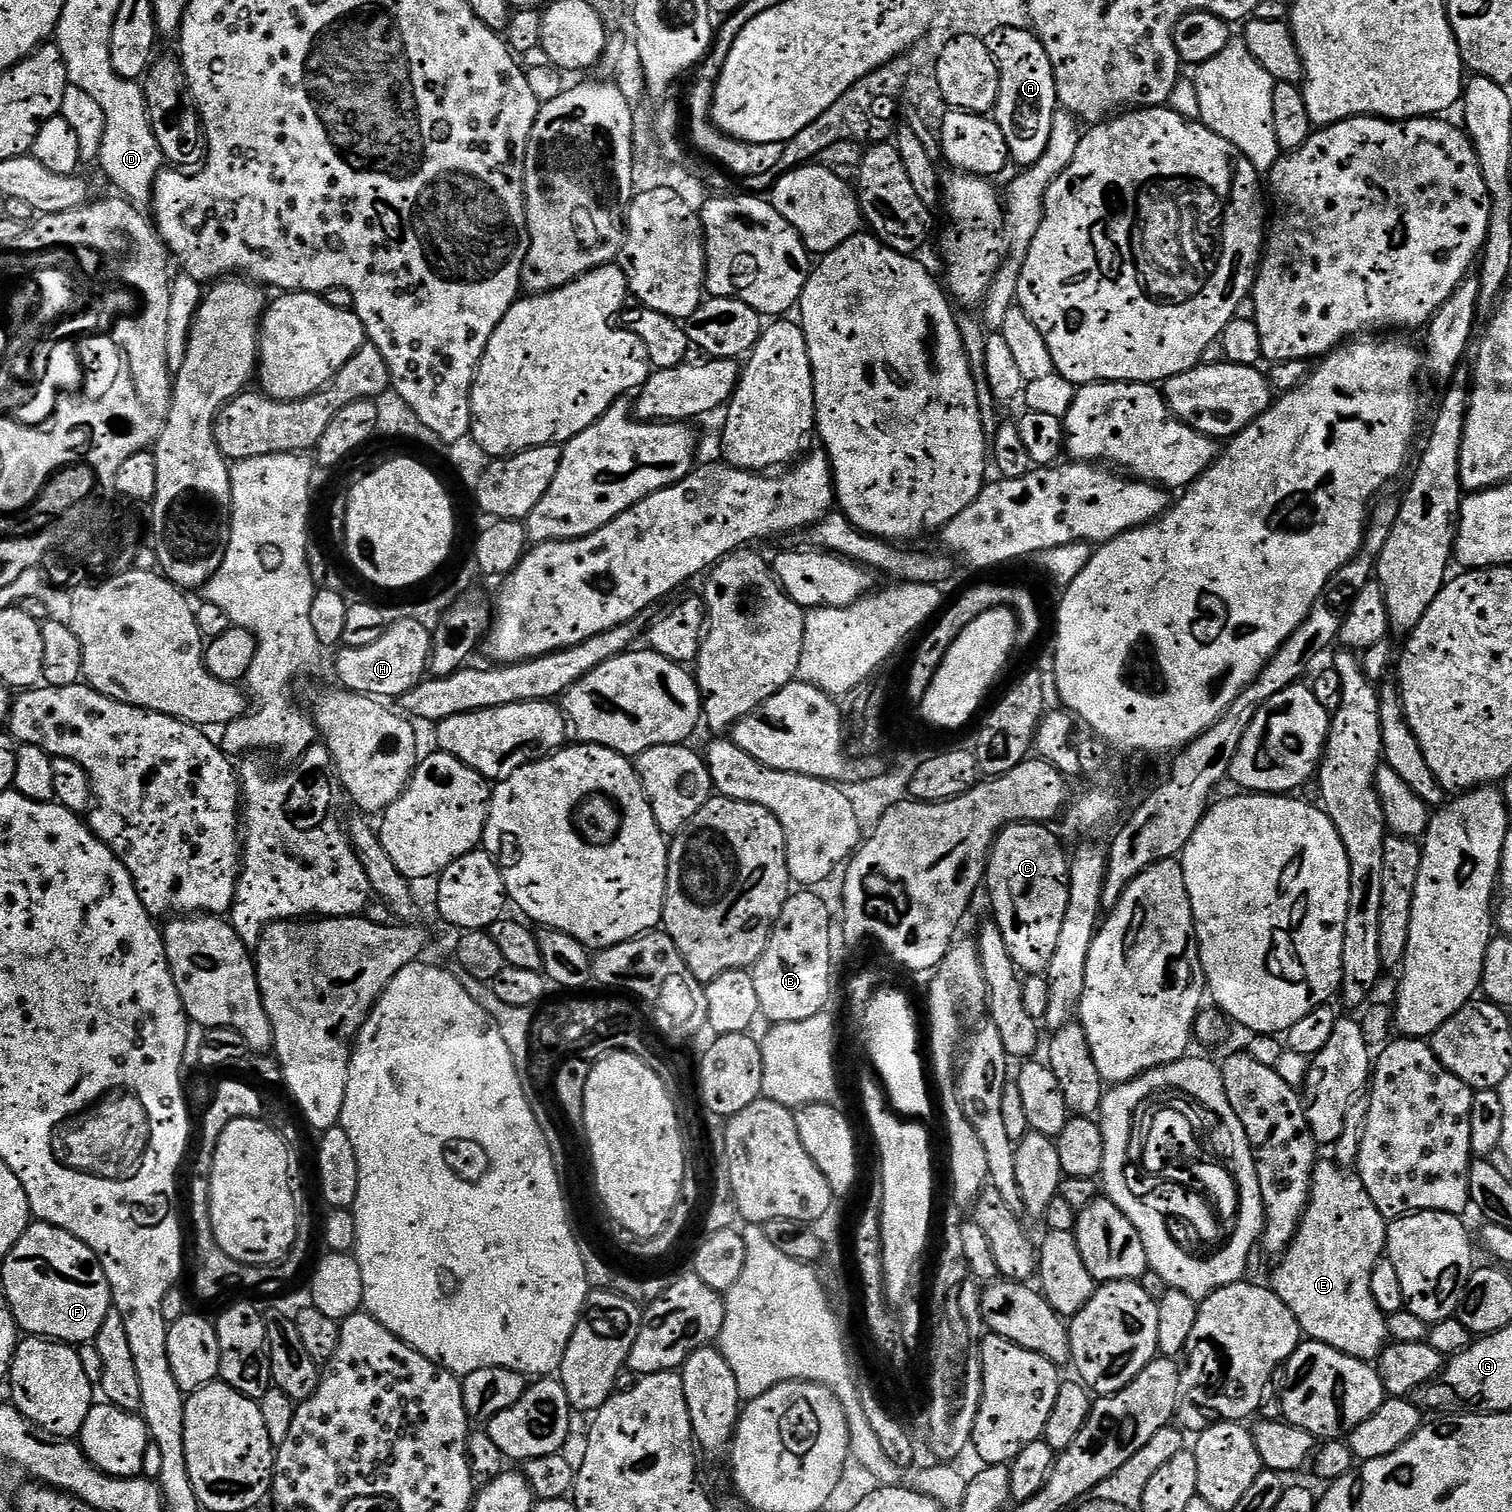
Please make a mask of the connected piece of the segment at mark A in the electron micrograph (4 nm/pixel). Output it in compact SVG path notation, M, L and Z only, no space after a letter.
M1027 27L995 30L988 36L986 43L1000 71L998 102L994 109L995 122L1006 136L1011 163L1031 166L1046 151L1046 142L1050 142L1050 126L1054 126L1054 114L1058 111L1050 58L1044 44Z

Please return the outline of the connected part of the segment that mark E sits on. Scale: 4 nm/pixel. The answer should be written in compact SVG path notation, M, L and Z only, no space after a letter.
M1321 1159L1316 1165L1308 1208L1292 1244L1279 1257L1277 1264L1280 1265L1272 1272L1270 1287L1286 1306L1290 1306L1290 1314L1294 1314L1307 1339L1322 1342L1347 1356L1372 1362L1390 1340L1388 1317L1378 1310L1378 1302L1374 1302L1374 1294L1370 1294L1370 1274L1374 1274L1374 1266L1385 1255L1388 1246L1389 1221L1384 1219L1378 1206L1370 1202L1370 1194L1366 1194L1366 1186L1362 1186L1359 1175L1328 1160Z

